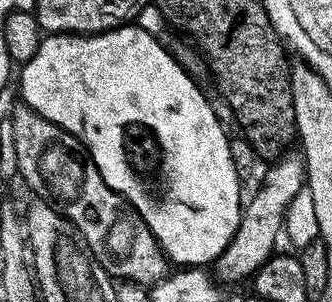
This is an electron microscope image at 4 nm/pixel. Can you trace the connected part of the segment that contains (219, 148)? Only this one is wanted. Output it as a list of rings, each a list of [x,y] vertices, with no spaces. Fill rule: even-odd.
[[[135,23],[121,25],[118,29],[108,29],[105,33],[54,33],[42,36],[39,43],[39,51],[27,62],[20,66],[21,69],[21,97],[20,100],[27,107],[31,107],[43,119],[63,127],[68,133],[74,133],[85,143],[85,148],[93,158],[99,175],[103,175],[103,183],[111,187],[120,197],[125,198],[130,209],[141,218],[141,221],[153,232],[161,250],[169,258],[170,262],[177,267],[209,267],[216,261],[219,254],[225,250],[227,243],[235,235],[235,231],[241,222],[241,188],[243,182],[235,173],[235,166],[229,150],[230,134],[225,133],[217,113],[213,110],[211,102],[205,98],[205,93],[189,78],[189,73],[160,45],[158,38],[141,29]]]

